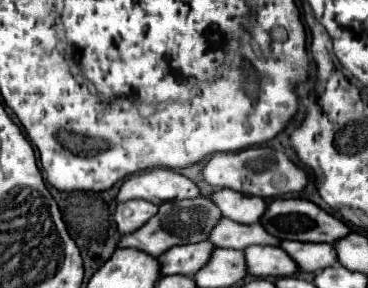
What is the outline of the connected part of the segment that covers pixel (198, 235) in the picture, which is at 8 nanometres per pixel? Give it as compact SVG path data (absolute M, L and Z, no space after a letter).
M197 197L197 199L183 199L183 201L167 201L159 207L159 213L149 219L147 225L137 229L135 233L123 235L119 241L119 247L135 247L141 249L153 257L159 257L161 253L169 251L175 245L185 245L185 243L199 243L209 237L209 229L221 219L221 211L209 197Z

